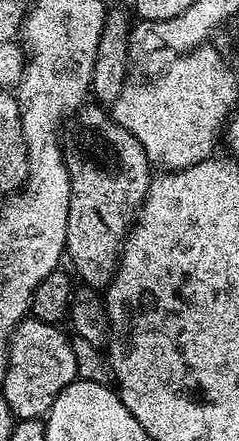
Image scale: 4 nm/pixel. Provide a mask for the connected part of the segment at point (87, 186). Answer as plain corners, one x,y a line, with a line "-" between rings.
98,104
83,105
73,121
65,127
60,145
70,173
66,237
68,262
70,258
74,265
73,273
79,279
82,277
82,282
90,290
102,292
118,271
118,259
122,257
126,236
146,200
146,193
150,191
152,164
140,140
136,140
128,128
115,122

